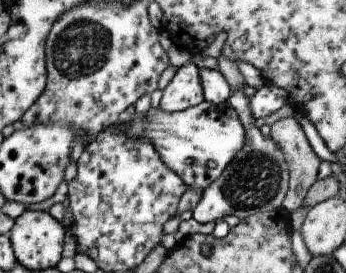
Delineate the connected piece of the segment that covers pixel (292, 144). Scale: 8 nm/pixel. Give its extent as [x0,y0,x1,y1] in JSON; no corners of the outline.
[270,117,321,213]

